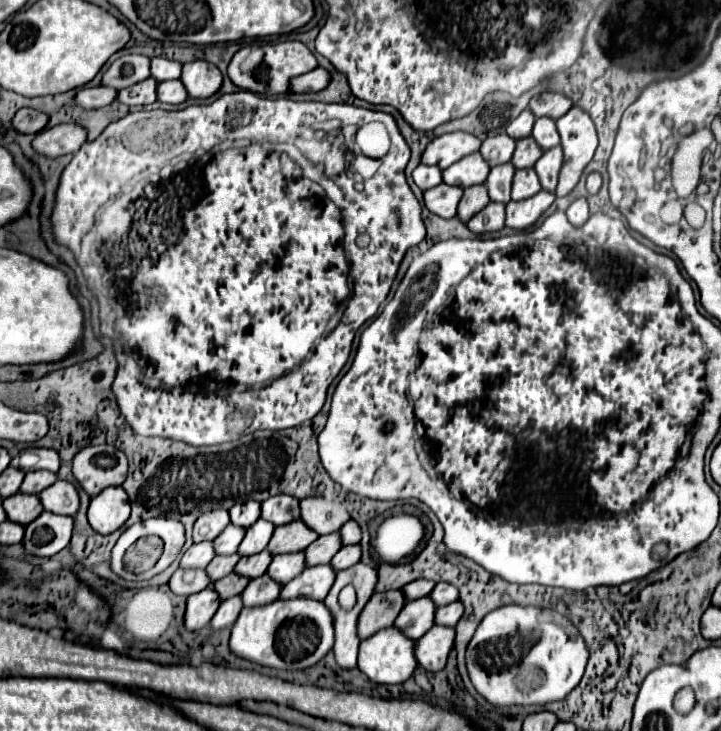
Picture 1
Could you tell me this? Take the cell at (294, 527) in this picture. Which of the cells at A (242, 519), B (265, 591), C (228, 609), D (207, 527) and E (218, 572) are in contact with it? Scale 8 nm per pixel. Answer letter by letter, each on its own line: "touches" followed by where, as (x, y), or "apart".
A: apart
B: apart
C: apart
D: apart
E: apart

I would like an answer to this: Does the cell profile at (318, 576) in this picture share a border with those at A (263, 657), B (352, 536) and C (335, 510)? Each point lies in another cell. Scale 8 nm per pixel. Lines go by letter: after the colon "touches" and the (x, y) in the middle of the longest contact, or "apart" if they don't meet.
A: touches (302, 596)
B: apart
C: apart

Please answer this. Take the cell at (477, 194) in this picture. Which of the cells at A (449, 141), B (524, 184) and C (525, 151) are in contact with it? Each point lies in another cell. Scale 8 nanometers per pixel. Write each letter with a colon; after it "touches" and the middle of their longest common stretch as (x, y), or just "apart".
A: apart
B: apart
C: apart

